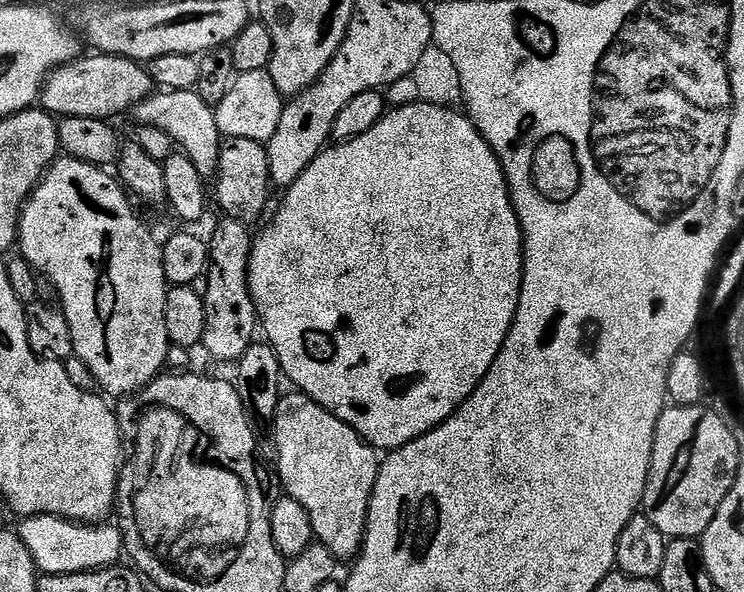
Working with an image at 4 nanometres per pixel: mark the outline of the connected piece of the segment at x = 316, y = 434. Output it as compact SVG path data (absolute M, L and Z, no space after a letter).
M299 390L281 395L274 421L276 428L276 468L280 471L280 484L285 488L287 499L298 502L306 514L310 514L312 535L322 546L334 554L337 561L355 561L364 545L364 531L368 525L368 507L374 494L376 479L382 463L377 449L363 440L346 422L330 414L318 402Z

